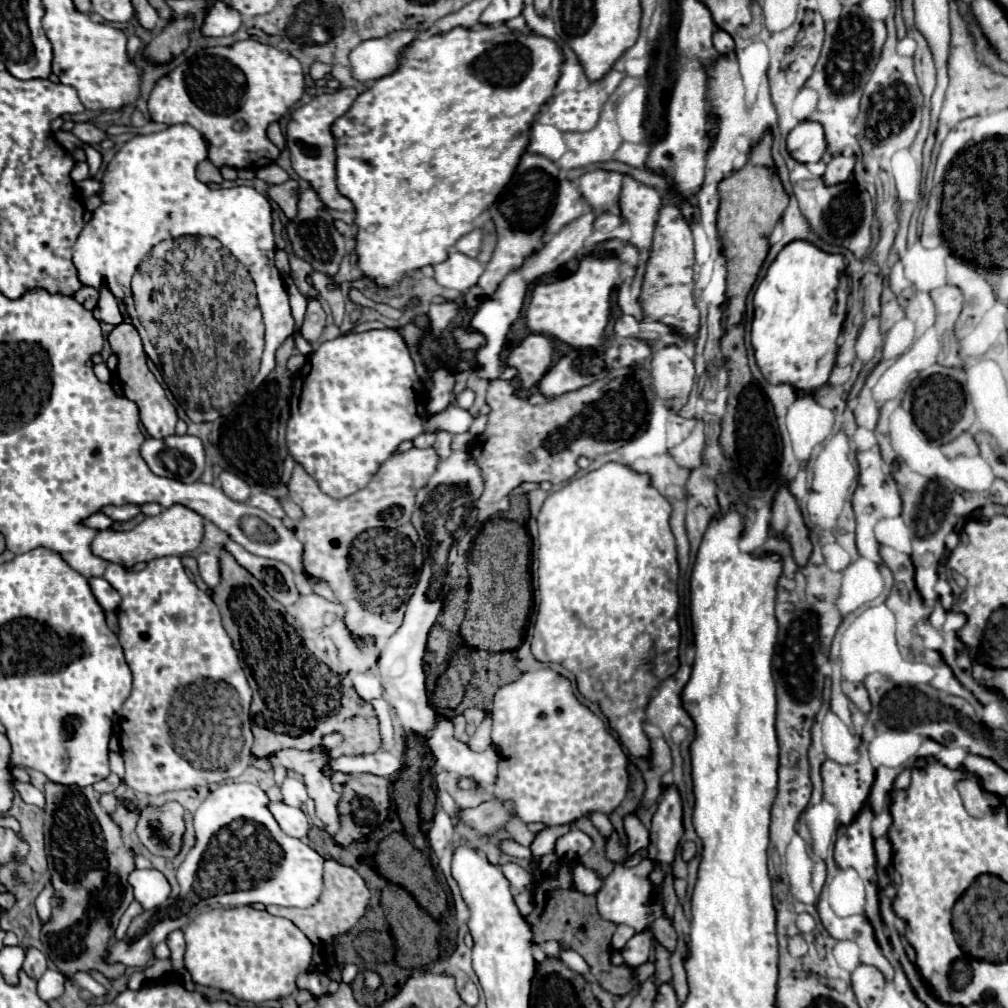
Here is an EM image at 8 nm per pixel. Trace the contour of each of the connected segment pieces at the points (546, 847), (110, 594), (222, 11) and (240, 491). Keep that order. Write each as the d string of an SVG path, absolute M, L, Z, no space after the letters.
M562 824L562 826L548 826L548 828L544 828L544 830L536 836L536 840L532 842L532 846L530 846L532 852L534 852L534 856L540 858L540 856L544 856L544 854L554 852L554 842L556 842L556 838L562 836L562 834L566 834L570 828L572 828L572 824Z
M90 578L90 586L92 586L96 600L100 602L100 606L104 610L116 610L118 608L120 594L104 578Z
M216 2L202 26L204 36L230 36L234 34L242 24L242 18L236 10L228 8L224 2Z
M222 472L218 476L220 484L222 484L222 490L236 502L246 502L250 498L250 486L236 474L232 472Z

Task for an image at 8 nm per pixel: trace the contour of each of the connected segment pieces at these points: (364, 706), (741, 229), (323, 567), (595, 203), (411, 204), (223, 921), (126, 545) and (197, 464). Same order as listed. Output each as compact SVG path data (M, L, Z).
M220 550L220 566L222 566L222 582L212 590L212 600L220 608L222 624L230 634L234 648L238 650L244 666L248 664L248 676L256 684L256 694L252 700L252 732L254 732L254 756L272 756L282 748L296 748L296 750L324 750L320 746L324 734L340 732L344 742L330 750L330 756L340 754L354 754L354 750L378 750L380 748L380 732L378 732L378 718L366 700L362 700L348 676L342 676L330 668L328 656L306 642L294 626L290 626L284 618L286 610L280 602L276 602L252 574L248 574L228 552Z
M766 130L762 140L748 152L748 162L742 170L732 172L718 186L720 210L718 210L718 230L728 258L728 278L726 294L728 298L742 294L742 290L752 288L756 274L768 254L768 236L788 206L788 194L780 182L778 168L772 160L772 132Z
M434 448L394 452L374 474L372 482L348 498L330 498L300 464L294 466L288 488L290 498L306 514L296 528L296 538L304 544L304 566L308 574L332 586L336 598L344 602L348 628L358 636L386 638L402 624L406 602L424 564L422 542L410 516L416 490L426 486L438 460L440 456Z
M592 170L580 176L578 186L594 212L606 212L620 196L622 174L608 170Z
M504 24L496 26L482 26L480 30L470 30L470 28L456 28L444 34L436 34L430 38L416 38L406 50L400 60L400 66L394 74L388 74L384 78L378 78L366 92L362 92L352 108L340 116L334 122L334 138L336 138L336 180L338 180L338 190L346 198L352 200L354 210L356 210L356 224L358 224L358 242L356 242L356 252L358 252L358 266L362 268L366 278L376 280L378 286L392 286L398 280L402 280L408 272L418 270L426 264L434 266L438 262L444 262L448 258L448 248L456 244L458 238L468 234L474 228L476 218L498 198L498 194L504 190L504 186L510 182L512 174L516 172L516 166L528 148L530 140L530 126L534 122L534 116L540 112L540 108L552 98L556 82L560 78L560 68L562 68L564 56L558 44L546 36L538 36L534 32L524 32L524 30L510 30Z
M252 906L214 908L198 914L186 928L184 964L194 984L230 992L234 998L260 1004L296 990L296 976L312 962L312 942L290 920Z
M174 504L170 508L164 508L158 516L146 518L142 524L138 524L130 532L116 532L116 530L98 532L92 544L92 550L96 556L108 562L118 562L132 568L134 564L150 562L154 558L184 556L188 552L194 552L200 546L202 536L204 536L204 518L182 504Z
M174 434L162 440L146 438L142 444L142 458L156 476L176 478L180 482L200 480L206 466L202 440L190 434Z

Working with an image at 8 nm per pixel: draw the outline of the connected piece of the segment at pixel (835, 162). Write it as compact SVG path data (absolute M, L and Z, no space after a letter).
M840 154L840 156L834 156L830 162L828 162L828 168L824 172L824 182L826 184L840 184L844 180L850 178L852 170L854 170L854 164L856 164L856 156L854 154Z

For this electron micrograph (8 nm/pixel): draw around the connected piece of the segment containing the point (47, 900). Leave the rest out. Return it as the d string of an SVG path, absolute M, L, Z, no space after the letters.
M49 882L35 901L38 916L42 925L51 918L52 904L55 902L54 888Z

